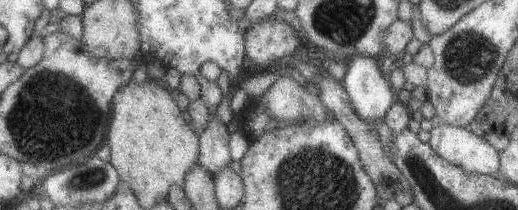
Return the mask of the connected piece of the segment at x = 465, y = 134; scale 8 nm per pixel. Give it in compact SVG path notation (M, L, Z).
M444 122L430 130L429 144L438 156L475 175L494 175L500 170L500 151L492 144L470 132L467 127L450 126Z

